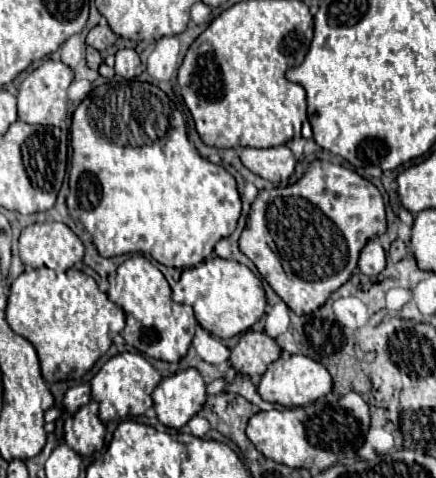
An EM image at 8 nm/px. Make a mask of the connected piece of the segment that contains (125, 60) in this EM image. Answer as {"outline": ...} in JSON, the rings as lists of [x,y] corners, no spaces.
{"outline":[[[124,48],[116,52],[116,64],[114,70],[118,76],[122,78],[136,78],[142,70],[138,70],[140,66],[140,56],[136,54],[136,50],[132,48]]]}

